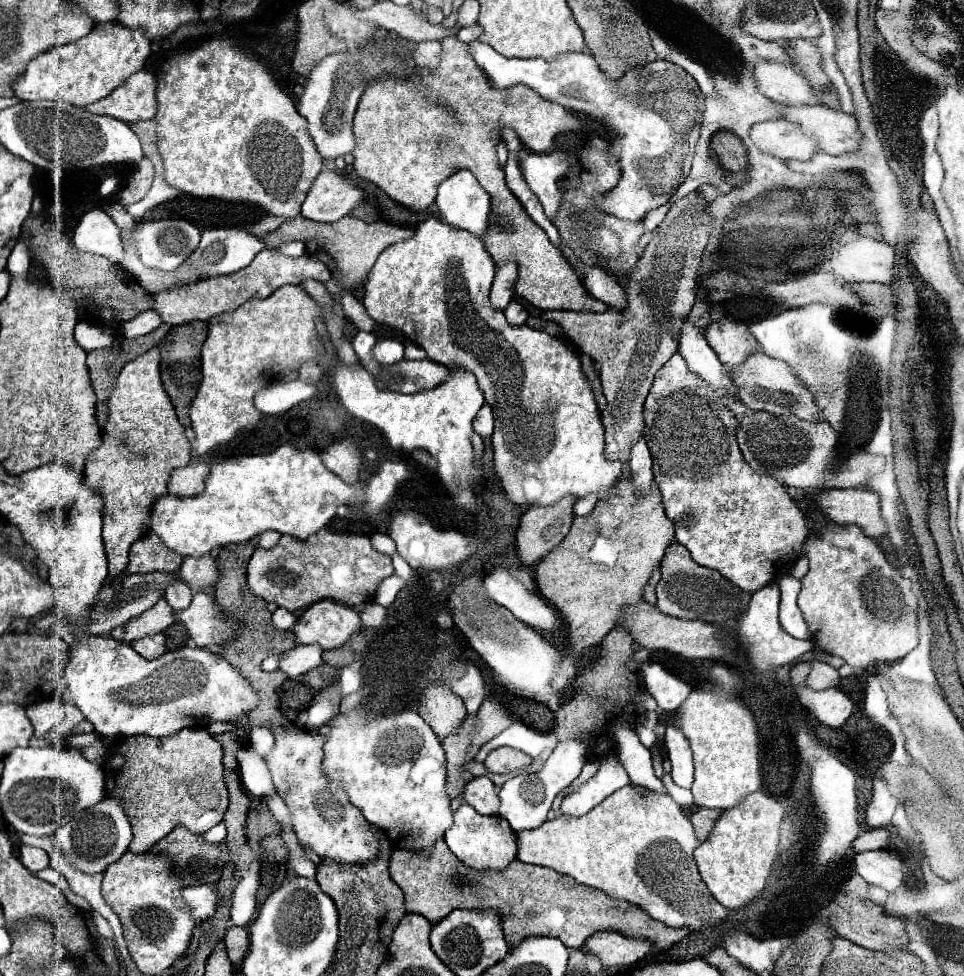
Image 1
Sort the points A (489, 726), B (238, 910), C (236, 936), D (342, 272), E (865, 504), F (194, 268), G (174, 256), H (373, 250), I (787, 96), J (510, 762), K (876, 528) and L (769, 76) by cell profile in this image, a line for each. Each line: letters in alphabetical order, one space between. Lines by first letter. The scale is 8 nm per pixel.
A
B
C
D H
E K
F
G
I L
J

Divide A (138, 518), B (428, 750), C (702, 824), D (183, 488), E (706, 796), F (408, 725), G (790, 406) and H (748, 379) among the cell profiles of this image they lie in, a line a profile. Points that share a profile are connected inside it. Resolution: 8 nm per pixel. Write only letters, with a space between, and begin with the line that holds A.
A
B F
C
D
E
G H

